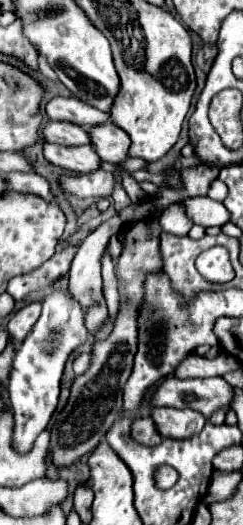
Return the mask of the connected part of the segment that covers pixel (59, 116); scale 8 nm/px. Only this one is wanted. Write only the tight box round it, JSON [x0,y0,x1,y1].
[45,97,109,129]

